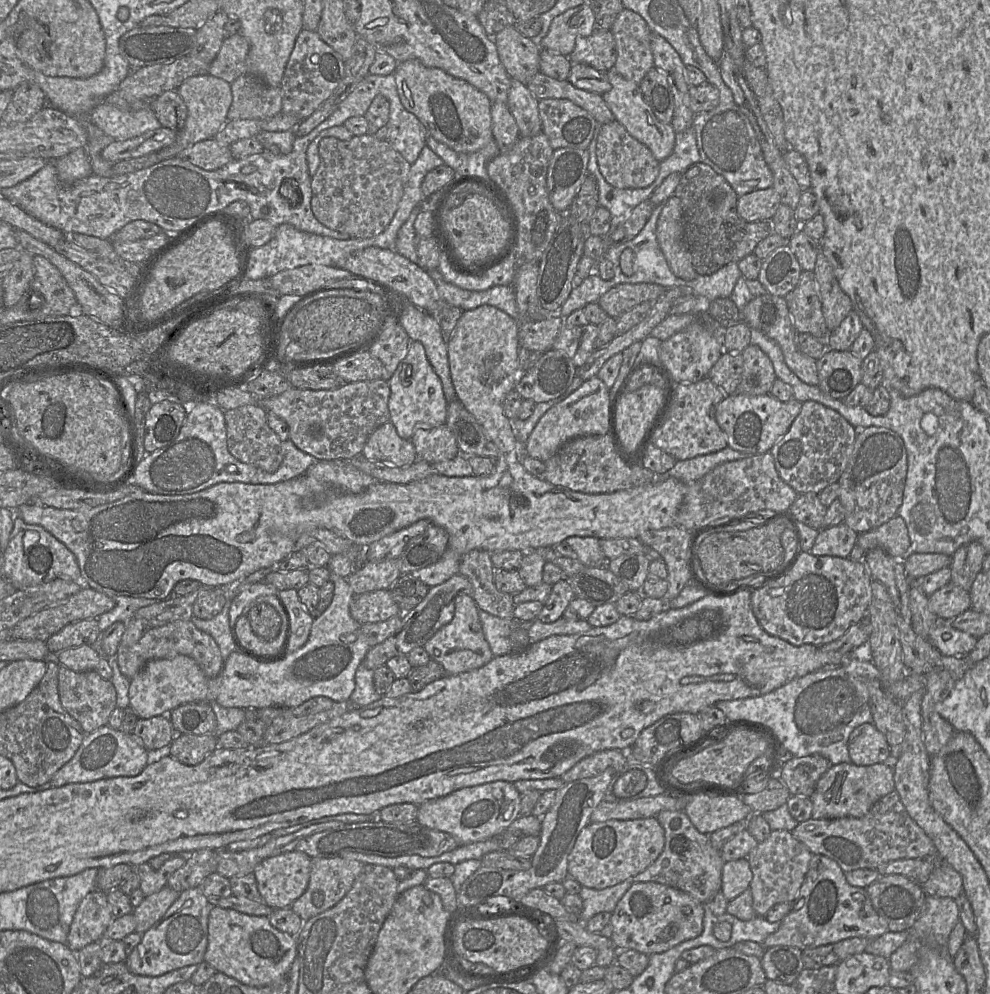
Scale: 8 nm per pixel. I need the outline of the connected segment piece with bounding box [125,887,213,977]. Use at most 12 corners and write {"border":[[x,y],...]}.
{"border":[[184,890],[127,956],[156,977],[204,961],[213,905]]}

